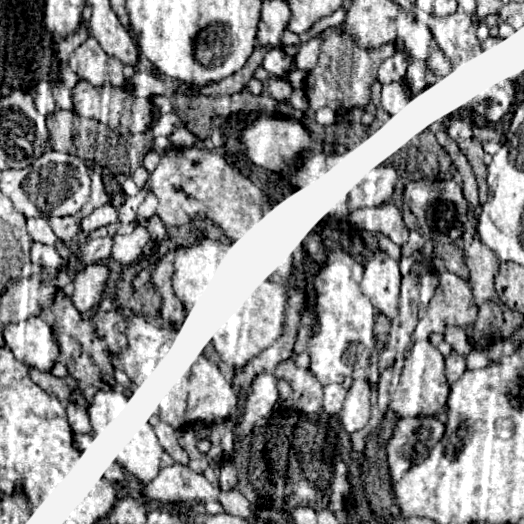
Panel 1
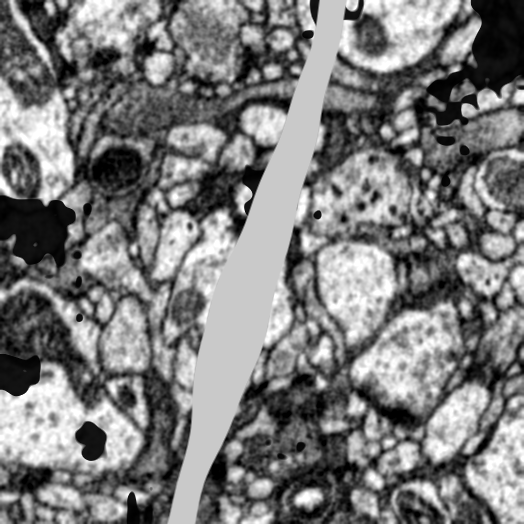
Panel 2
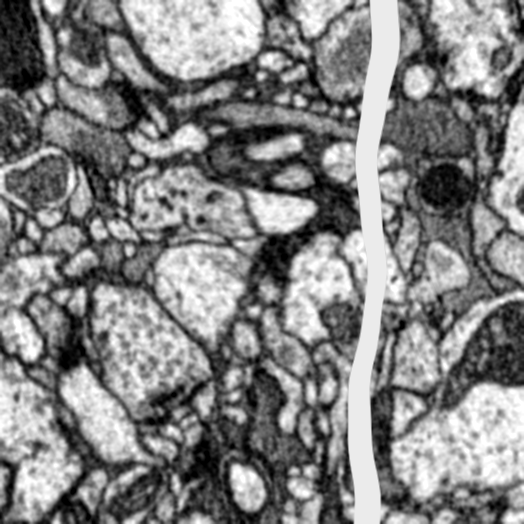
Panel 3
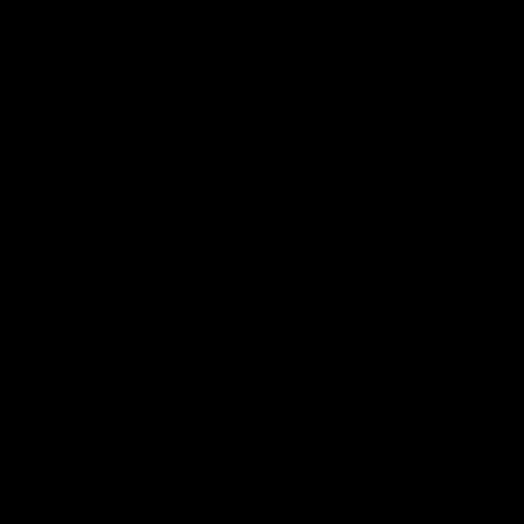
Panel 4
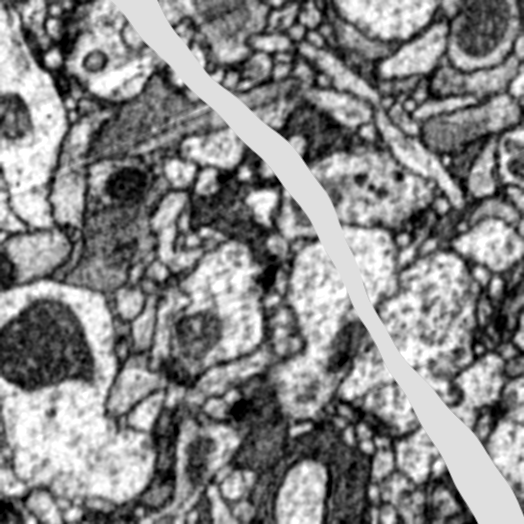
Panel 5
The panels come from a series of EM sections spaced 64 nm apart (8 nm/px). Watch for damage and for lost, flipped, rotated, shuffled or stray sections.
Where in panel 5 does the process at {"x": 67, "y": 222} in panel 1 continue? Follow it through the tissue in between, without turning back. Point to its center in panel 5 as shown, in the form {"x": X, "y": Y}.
{"x": 523, "y": 201}

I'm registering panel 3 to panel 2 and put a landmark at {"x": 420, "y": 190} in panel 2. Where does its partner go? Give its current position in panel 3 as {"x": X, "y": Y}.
{"x": 123, "y": 191}

